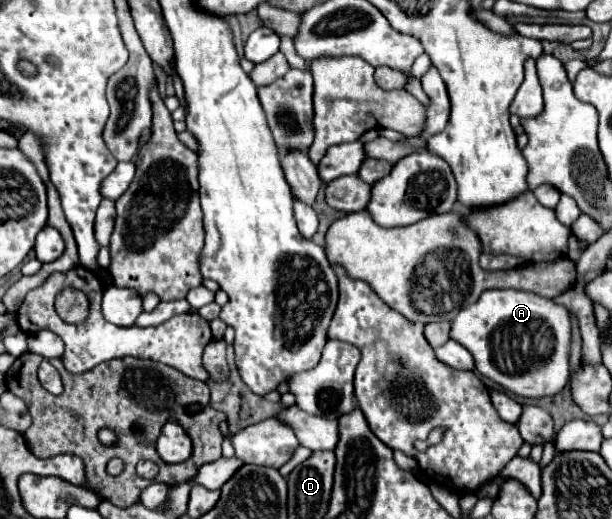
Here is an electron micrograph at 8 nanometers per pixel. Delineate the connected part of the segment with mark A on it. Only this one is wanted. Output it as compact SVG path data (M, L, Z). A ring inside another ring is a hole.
M517 289L483 293L475 305L459 311L451 325L451 339L459 341L471 351L481 375L519 397L551 397L559 393L569 381L569 311L553 299L541 297L537 293ZM495 331L497 335L493 335ZM523 335L525 343L521 339Z

